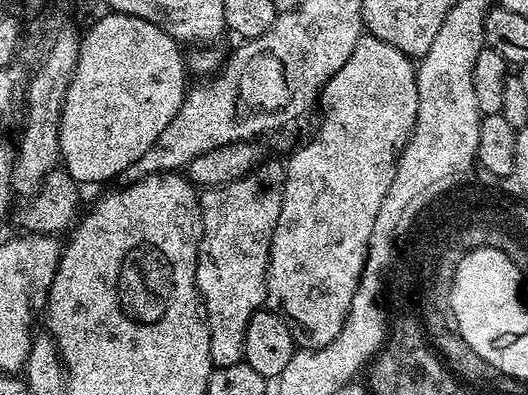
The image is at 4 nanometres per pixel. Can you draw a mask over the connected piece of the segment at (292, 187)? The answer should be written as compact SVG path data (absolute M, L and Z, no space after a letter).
M368 34L362 35L361 40L351 52L351 56L344 63L334 77L326 82L319 99L321 108L321 125L313 132L313 137L306 144L301 144L293 152L293 157L285 164L285 182L281 188L281 209L279 210L279 222L275 222L275 230L269 247L269 269L265 279L265 303L264 307L287 322L287 326L293 335L294 345L298 349L325 348L343 330L343 322L349 313L351 298L355 298L355 286L365 268L365 259L369 253L369 239L371 238L371 226L375 226L375 214L379 214L379 206L383 206L383 198L393 181L393 175L397 172L399 153L409 140L413 127L417 124L417 111L419 110L419 90L417 89L417 69L410 57L403 55L395 46L383 42L379 38Z

